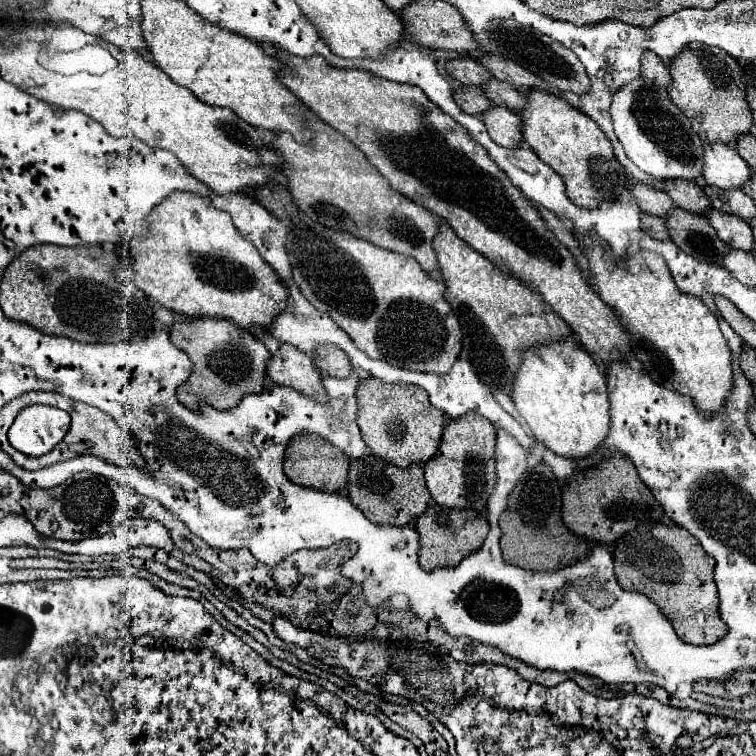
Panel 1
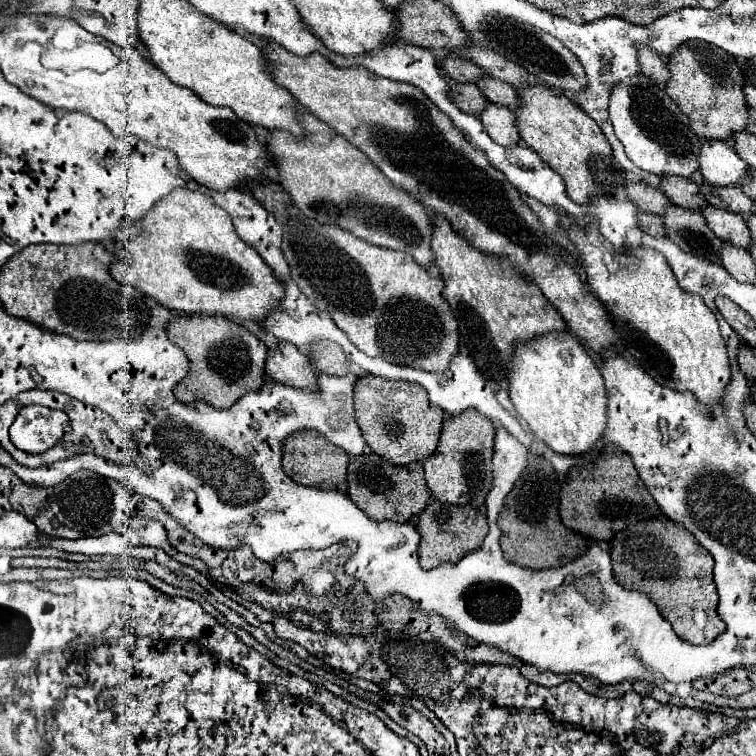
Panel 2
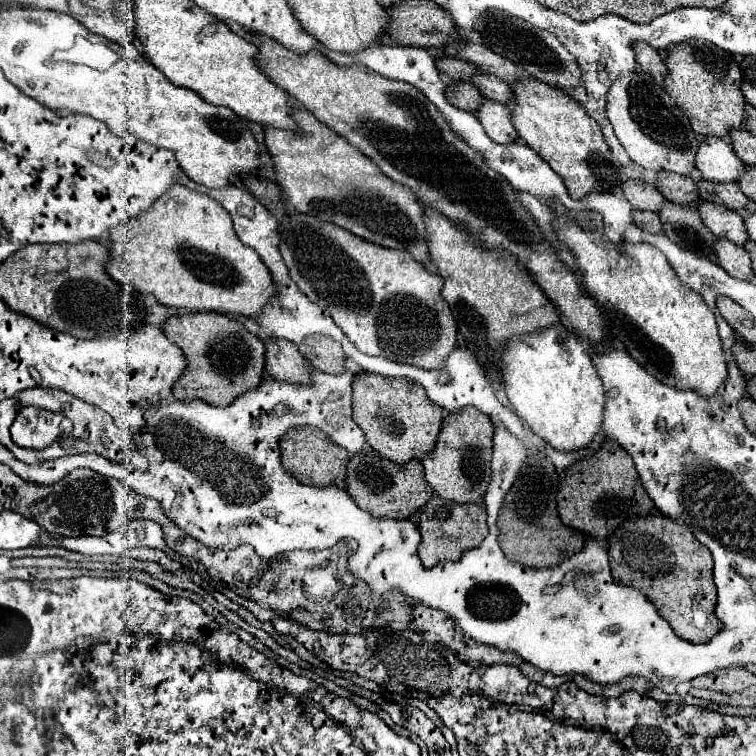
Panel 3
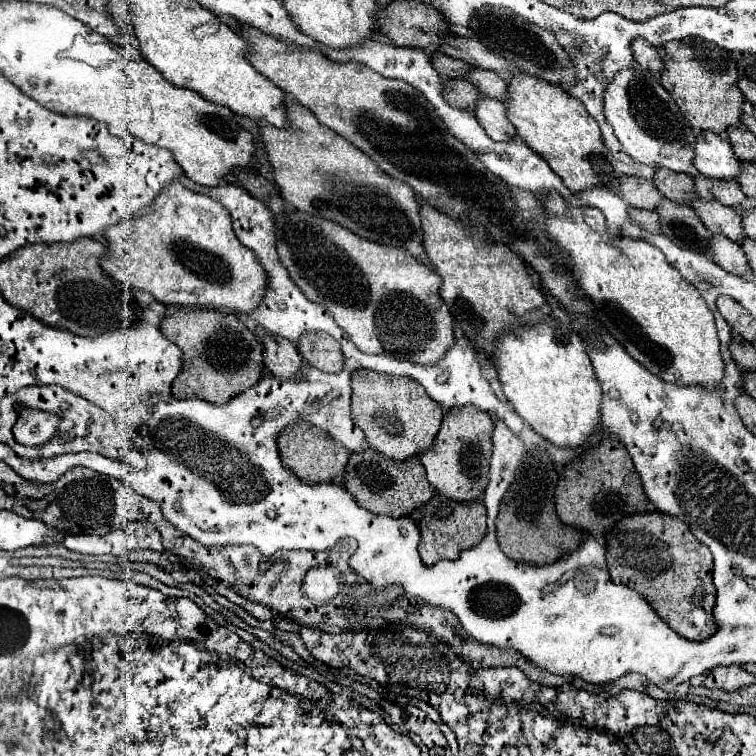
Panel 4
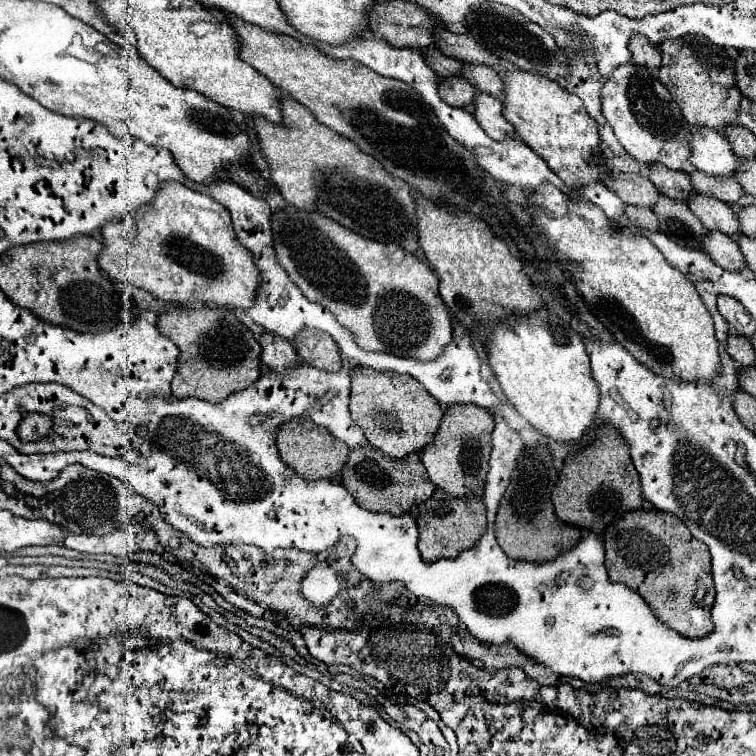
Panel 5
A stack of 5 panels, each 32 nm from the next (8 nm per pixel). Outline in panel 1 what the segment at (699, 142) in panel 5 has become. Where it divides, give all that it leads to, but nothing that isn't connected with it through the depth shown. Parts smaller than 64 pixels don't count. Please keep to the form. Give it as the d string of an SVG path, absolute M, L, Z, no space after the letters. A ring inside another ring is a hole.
M708 144L704 148L704 180L716 188L742 188L750 178L748 164L730 144Z

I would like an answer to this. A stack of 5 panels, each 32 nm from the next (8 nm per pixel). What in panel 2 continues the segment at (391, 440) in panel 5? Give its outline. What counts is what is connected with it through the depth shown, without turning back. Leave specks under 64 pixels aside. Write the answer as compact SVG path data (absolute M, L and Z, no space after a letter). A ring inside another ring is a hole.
M362 376L356 380L356 386L354 386L354 418L360 426L360 430L364 432L364 440L368 442L368 446L378 456L390 460L396 466L402 466L402 464L410 464L414 460L426 460L426 456L430 456L436 450L438 436L440 436L442 422L444 422L444 410L436 408L428 400L428 394L424 392L424 388L420 388L420 384L414 384L414 388L412 388L412 384L404 382L404 380Z

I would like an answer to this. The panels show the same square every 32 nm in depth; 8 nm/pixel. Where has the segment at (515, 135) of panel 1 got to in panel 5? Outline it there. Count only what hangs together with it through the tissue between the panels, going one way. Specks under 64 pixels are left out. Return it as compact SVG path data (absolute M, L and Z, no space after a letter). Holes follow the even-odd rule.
M478 92L472 116L492 140L506 140L514 136L514 126L502 116L502 102L494 96Z

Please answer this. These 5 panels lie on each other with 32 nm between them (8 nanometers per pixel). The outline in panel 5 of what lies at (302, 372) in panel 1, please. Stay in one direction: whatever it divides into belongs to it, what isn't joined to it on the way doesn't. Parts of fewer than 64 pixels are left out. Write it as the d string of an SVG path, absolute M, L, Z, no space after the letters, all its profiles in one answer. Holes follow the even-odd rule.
M264 332L258 342L262 346L260 362L264 366L280 372L280 370L286 370L286 368L298 364L298 354L294 352L292 344L286 338L276 336L272 332Z

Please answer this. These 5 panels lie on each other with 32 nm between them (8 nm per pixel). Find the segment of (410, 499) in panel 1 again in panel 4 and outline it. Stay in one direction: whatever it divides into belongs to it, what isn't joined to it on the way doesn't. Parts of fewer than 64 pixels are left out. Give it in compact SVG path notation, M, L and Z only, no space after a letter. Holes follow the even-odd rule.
M372 448L350 454L344 474L344 486L354 496L358 506L366 508L372 514L388 514L394 518L408 516L414 508L428 502L434 494L434 488L426 480L420 456L410 456L402 462L396 462Z

